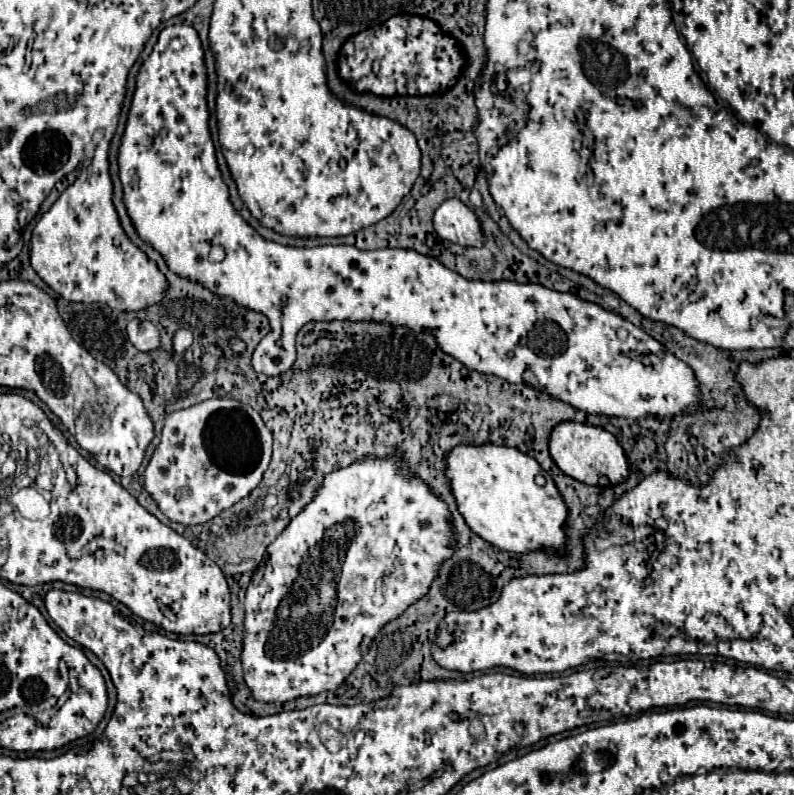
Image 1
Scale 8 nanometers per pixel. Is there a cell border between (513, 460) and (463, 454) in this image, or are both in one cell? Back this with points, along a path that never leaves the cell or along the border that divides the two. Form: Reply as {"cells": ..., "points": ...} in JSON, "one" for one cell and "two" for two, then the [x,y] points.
{"cells":"one","points":[[488,458]]}

